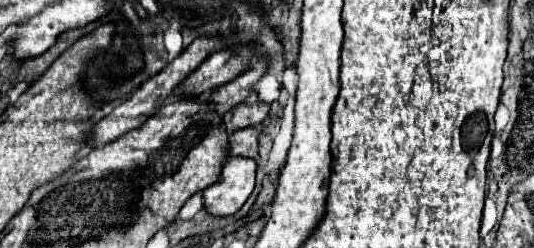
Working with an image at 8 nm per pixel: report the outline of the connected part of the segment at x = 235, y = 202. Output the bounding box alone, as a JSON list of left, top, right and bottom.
[205,158,257,216]

